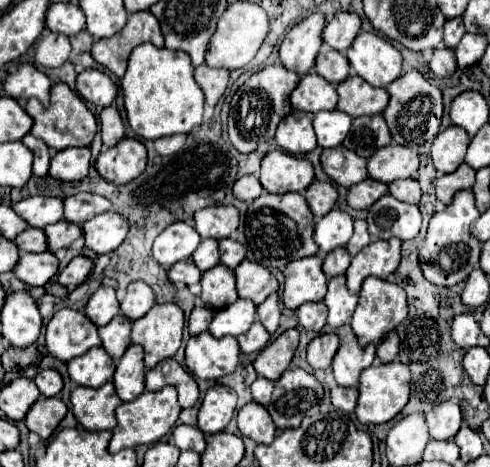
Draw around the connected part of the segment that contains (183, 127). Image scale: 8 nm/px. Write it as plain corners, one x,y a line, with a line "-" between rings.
140,44
132,50
128,70
124,78
120,80
122,92
124,92
124,104
126,104
126,116
132,130
146,140
156,140
162,136
172,134
188,134
194,126
202,124
202,112
204,112
204,94
200,86
194,80
194,68
188,58
188,54
182,54
178,50
168,48
156,48
152,44

